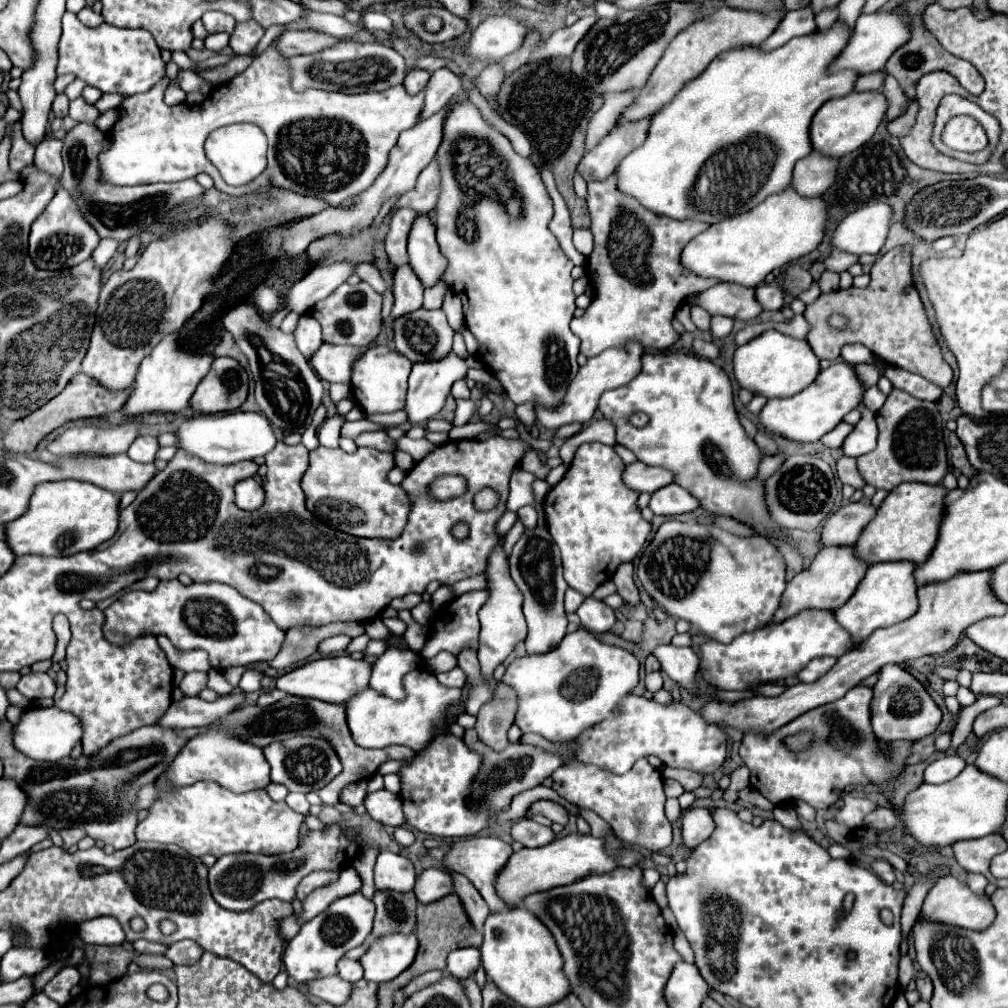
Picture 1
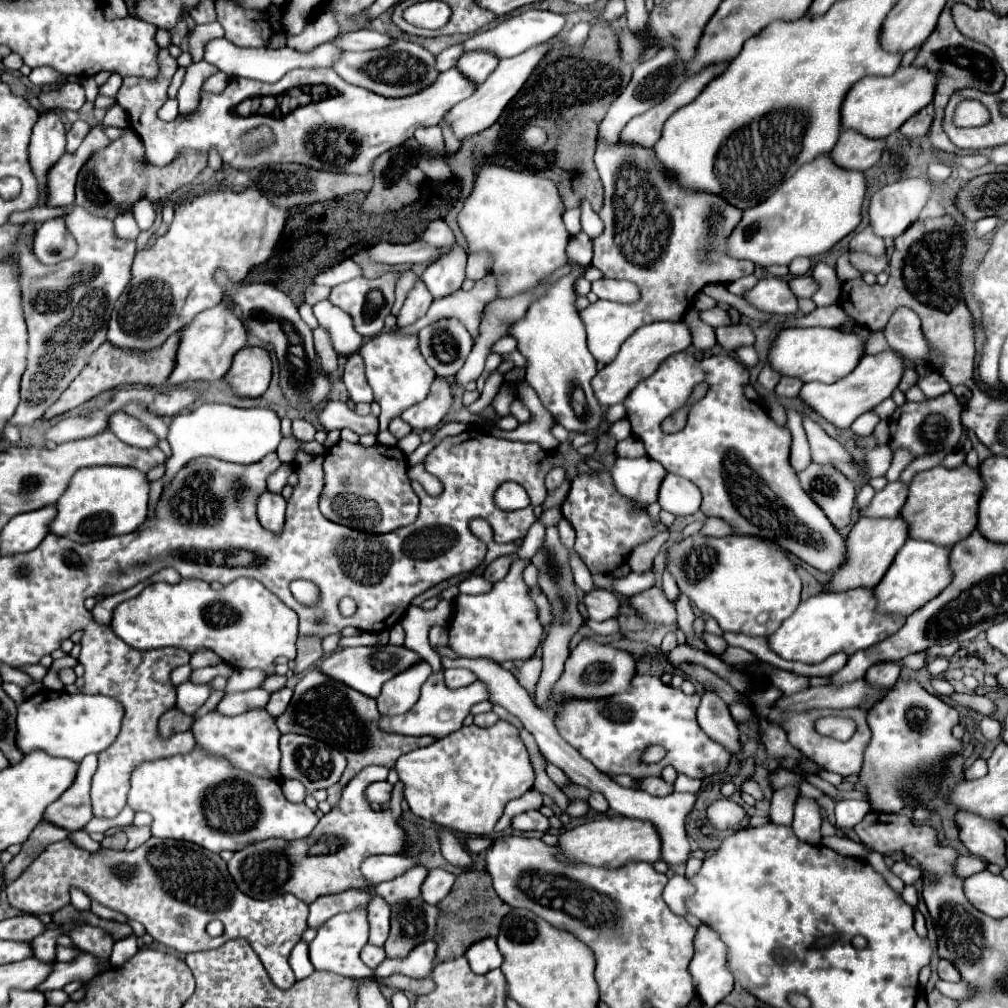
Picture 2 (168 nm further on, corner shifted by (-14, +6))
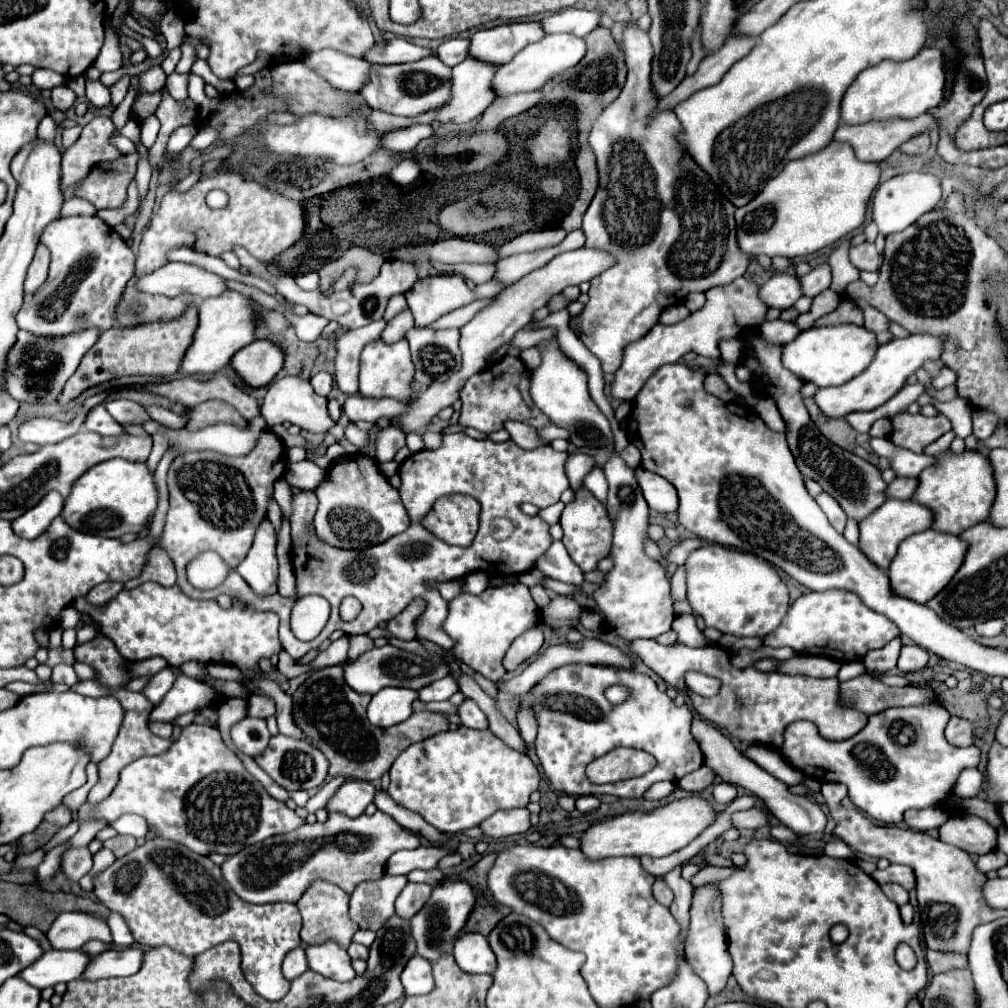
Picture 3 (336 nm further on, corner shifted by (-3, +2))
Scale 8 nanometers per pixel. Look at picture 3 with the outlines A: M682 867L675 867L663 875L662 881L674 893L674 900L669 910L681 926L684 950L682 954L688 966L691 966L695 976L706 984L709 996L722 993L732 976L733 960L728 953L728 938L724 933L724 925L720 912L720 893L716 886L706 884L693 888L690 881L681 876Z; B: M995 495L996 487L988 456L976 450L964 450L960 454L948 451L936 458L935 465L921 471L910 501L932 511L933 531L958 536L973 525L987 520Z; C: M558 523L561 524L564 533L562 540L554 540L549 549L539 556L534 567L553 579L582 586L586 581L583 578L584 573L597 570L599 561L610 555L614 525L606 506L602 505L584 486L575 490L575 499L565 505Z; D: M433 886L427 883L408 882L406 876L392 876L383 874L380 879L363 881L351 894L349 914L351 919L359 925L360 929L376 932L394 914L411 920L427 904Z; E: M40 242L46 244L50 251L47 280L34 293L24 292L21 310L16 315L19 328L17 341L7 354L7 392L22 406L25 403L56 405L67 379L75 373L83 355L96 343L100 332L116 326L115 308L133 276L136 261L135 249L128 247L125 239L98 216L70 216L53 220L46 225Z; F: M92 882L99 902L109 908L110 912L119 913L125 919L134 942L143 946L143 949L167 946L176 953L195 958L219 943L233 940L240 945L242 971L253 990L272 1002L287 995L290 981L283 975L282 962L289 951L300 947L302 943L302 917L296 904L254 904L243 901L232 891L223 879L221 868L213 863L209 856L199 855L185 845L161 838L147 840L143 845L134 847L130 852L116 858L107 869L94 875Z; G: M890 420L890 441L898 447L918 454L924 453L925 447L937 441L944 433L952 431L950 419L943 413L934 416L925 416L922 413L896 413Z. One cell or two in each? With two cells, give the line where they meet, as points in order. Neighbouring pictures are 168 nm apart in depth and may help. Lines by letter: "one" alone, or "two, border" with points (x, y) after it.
A: two, border (694, 888), (691, 894), (691, 904), (688, 910), (689, 919), (683, 939)
B: one
C: two, border (562, 540), (562, 544), (570, 558), (584, 572)
D: two, border (408, 882), (395, 899), (395, 913)
E: two, border (19, 330), (28, 331), (34, 336), (39, 337), (61, 337), (93, 327), (100, 331)
F: one
G: one

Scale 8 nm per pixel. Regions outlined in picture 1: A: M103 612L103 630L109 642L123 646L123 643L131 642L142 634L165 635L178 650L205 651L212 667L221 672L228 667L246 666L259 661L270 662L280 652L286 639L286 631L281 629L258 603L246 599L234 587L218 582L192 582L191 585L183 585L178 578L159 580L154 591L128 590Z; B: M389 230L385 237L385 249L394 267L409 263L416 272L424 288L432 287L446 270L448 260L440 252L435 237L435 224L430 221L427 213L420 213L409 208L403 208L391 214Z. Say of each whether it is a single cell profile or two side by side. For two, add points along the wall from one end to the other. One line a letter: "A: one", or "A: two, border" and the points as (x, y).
A: one
B: two, border (417, 212), (413, 218), (406, 240), (406, 252), (409, 262)

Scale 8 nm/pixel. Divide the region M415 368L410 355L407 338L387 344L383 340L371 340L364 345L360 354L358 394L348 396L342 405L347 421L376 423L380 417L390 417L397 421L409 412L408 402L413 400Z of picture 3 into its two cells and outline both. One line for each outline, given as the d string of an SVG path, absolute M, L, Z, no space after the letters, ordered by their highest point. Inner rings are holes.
M407 338L387 344L383 340L371 340L364 345L360 354L360 372L358 376L358 394L372 399L391 398L408 403L413 400L413 382L415 368L410 355Z
M359 394L348 396L342 405L347 421L376 423L380 417L390 417L397 421L409 412L410 405L402 401L384 398L372 400Z

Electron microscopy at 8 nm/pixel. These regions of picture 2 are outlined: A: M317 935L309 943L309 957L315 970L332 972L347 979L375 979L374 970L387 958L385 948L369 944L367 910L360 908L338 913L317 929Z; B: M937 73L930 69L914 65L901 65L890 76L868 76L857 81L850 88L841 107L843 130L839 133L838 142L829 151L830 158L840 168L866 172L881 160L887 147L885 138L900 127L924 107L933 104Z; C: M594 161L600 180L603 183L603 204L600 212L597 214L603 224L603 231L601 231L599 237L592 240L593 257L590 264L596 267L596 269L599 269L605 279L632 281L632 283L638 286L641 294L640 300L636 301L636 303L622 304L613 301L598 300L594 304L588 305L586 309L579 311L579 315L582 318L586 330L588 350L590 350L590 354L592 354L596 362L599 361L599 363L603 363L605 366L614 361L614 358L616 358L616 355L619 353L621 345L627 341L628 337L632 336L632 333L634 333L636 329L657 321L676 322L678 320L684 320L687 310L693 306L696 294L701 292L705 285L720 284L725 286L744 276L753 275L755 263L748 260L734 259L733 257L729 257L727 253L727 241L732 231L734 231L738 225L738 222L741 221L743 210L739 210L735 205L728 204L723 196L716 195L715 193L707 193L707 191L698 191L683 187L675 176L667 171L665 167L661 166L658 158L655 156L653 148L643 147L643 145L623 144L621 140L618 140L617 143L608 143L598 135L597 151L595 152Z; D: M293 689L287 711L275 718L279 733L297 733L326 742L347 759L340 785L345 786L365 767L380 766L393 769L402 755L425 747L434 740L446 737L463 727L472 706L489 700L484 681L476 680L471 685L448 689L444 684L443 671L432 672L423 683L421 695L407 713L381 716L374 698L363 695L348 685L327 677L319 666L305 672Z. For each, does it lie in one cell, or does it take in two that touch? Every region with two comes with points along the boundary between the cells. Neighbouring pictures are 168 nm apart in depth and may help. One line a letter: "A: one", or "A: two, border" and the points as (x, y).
A: two, border (368, 944), (361, 949), (359, 957), (373, 970)
B: two, border (843, 129), (853, 128), (870, 138), (884, 139)
C: one
D: two, border (381, 716), (378, 719), (378, 725), (384, 731), (408, 735), (429, 734), (437, 738)

